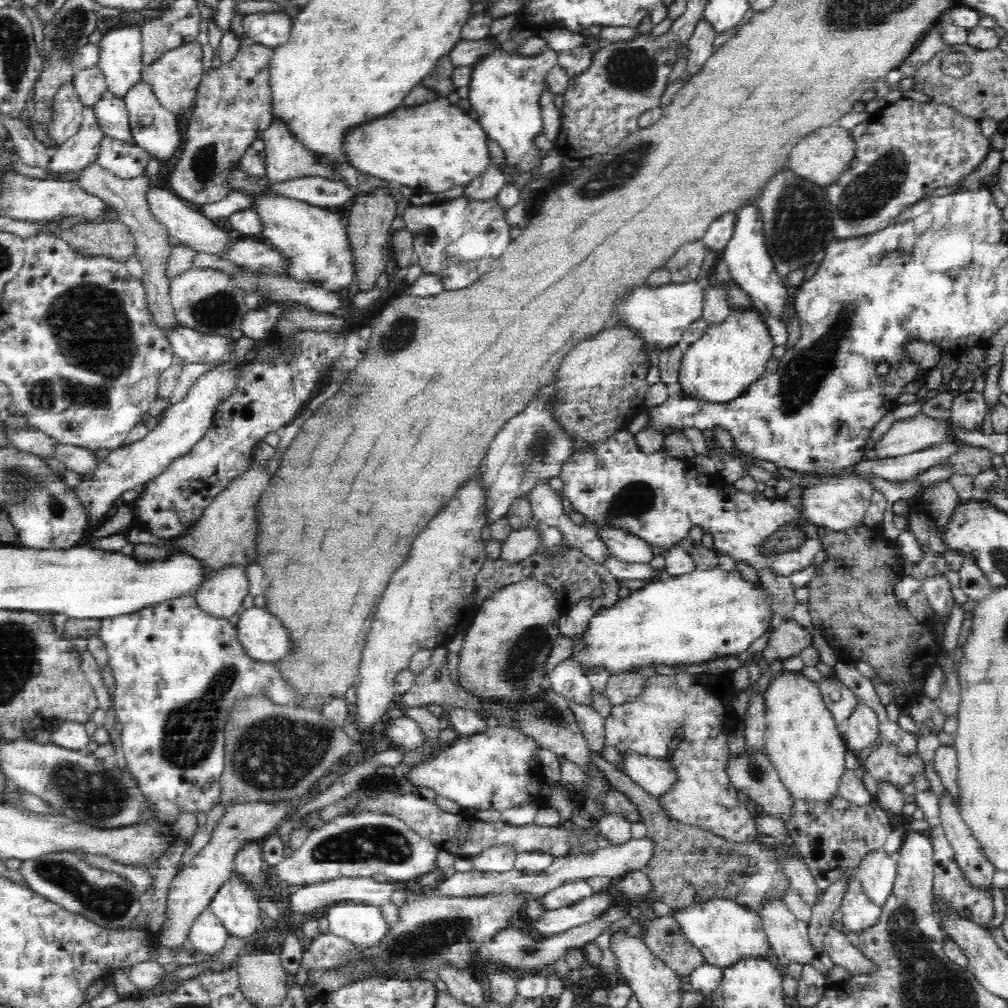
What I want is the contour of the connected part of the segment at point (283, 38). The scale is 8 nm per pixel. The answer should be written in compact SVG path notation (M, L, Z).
M254 13L241 21L243 34L263 46L274 49L289 40L292 20L287 13Z

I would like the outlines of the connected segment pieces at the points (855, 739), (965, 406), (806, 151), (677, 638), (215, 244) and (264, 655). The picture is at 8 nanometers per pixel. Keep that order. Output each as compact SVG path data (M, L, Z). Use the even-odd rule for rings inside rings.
M856 702L845 719L843 738L849 750L862 750L872 740L876 740L879 732L879 715L867 703Z
M966 390L953 394L951 421L964 430L982 429L987 405L981 392Z
M828 126L828 128L818 128L810 132L804 140L796 144L790 156L790 166L796 170L796 175L815 183L820 187L830 187L838 178L846 172L855 160L856 141L854 134L848 128L840 126Z
M720 568L714 570L697 570L695 569L689 574L669 576L665 581L652 581L647 583L641 590L630 593L626 598L614 604L612 608L602 609L600 612L590 619L588 630L585 632L583 639L574 639L574 652L570 660L580 663L584 674L591 668L605 668L609 675L633 672L634 669L640 667L653 667L655 665L665 665L666 667L675 667L677 665L694 665L699 663L708 663L717 657L728 657L739 655L744 652L751 644L760 638L762 634L766 634L766 630L770 628L771 622L774 621L774 607L772 607L772 598L768 595L768 588L764 584L756 586L746 582L738 572L724 572Z
M160 186L149 187L146 192L146 202L150 212L159 223L164 225L170 237L178 238L180 242L183 242L186 246L190 245L196 251L222 257L222 248L226 246L231 233L219 229L213 220L203 216L198 210L192 209L192 205L189 205L172 191L168 192L168 190L160 188Z
M260 602L239 612L234 631L245 654L258 663L274 664L289 654L286 629Z

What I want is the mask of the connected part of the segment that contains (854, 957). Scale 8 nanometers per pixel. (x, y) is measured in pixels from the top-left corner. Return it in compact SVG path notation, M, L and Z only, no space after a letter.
M831 928L825 934L824 950L830 955L836 966L846 968L851 974L872 970L872 961L868 961L860 950L850 943L848 937L842 931Z

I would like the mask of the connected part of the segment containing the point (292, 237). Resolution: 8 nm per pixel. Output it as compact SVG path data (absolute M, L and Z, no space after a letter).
M236 169L236 178L232 178L232 191L246 191L246 193L252 193L252 195L260 195L255 200L255 209L256 212L260 215L260 218L263 220L263 223L265 224L263 234L260 237L260 239L263 239L263 241L267 242L276 252L280 253L280 257L284 259L284 264L286 264L287 272L291 275L292 278L296 279L303 279L304 282L316 282L319 283L320 286L324 287L326 290L340 290L341 292L345 290L346 286L350 284L350 282L355 280L355 255L354 250L352 250L351 247L351 241L350 238L348 238L348 233L345 225L342 225L343 217L337 212L337 210L330 210L330 209L324 209L320 208L319 206L312 206L311 204L308 204L307 202L300 202L296 199L289 199L284 196L280 195L271 195L269 192L269 188L266 188L270 186L267 184L267 180L258 180L258 182L255 182L255 180L249 180L243 172L240 171L240 169Z

